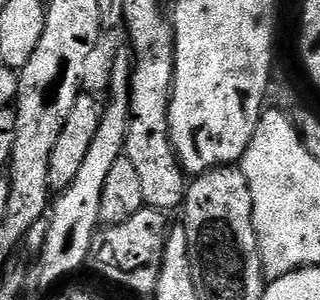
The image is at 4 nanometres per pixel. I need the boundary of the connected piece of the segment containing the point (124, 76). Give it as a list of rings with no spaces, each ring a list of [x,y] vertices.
[[[129,59],[118,60],[111,66],[110,101],[105,101],[96,138],[92,138],[92,147],[84,157],[80,170],[76,170],[76,178],[72,178],[72,182],[53,197],[48,209],[48,219],[44,224],[46,237],[42,240],[42,257],[38,260],[38,276],[46,284],[56,283],[61,276],[66,276],[69,272],[76,271],[82,263],[87,263],[91,233],[95,231],[100,220],[100,198],[104,198],[104,181],[108,179],[112,165],[126,150],[126,135],[130,121],[131,71],[132,64]]]

